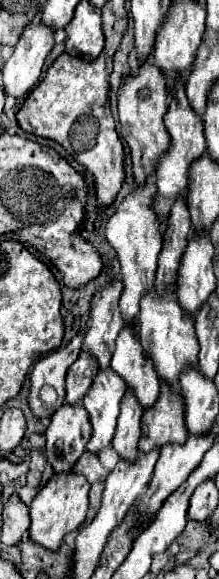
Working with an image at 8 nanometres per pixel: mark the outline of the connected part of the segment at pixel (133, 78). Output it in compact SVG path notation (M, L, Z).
M143 62L139 64L137 74L129 74L127 78L121 80L121 86L117 90L117 108L119 108L119 122L121 122L121 136L125 138L125 142L129 144L131 150L131 160L133 160L133 174L135 174L135 182L143 184L145 180L149 180L153 176L153 168L161 156L161 152L165 152L165 148L169 148L169 136L167 136L167 128L163 124L163 116L167 112L167 86L165 86L165 74L161 68L157 68L151 62Z

